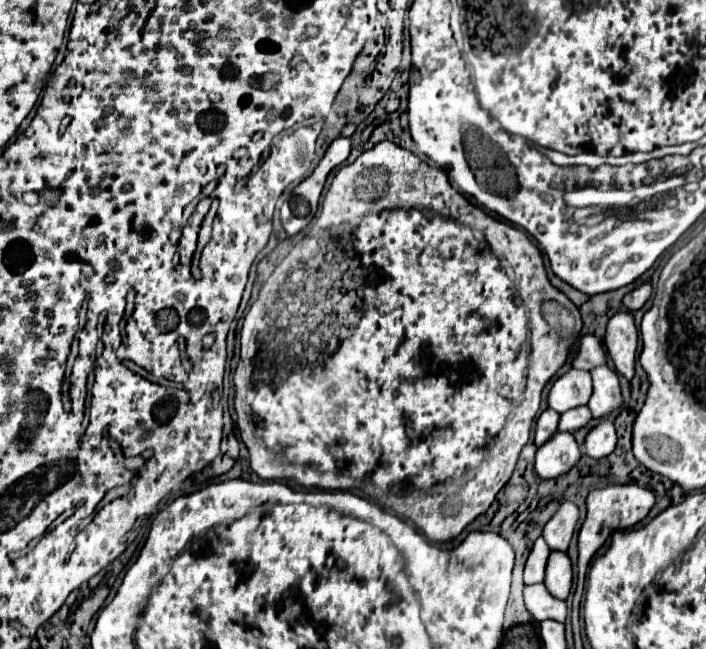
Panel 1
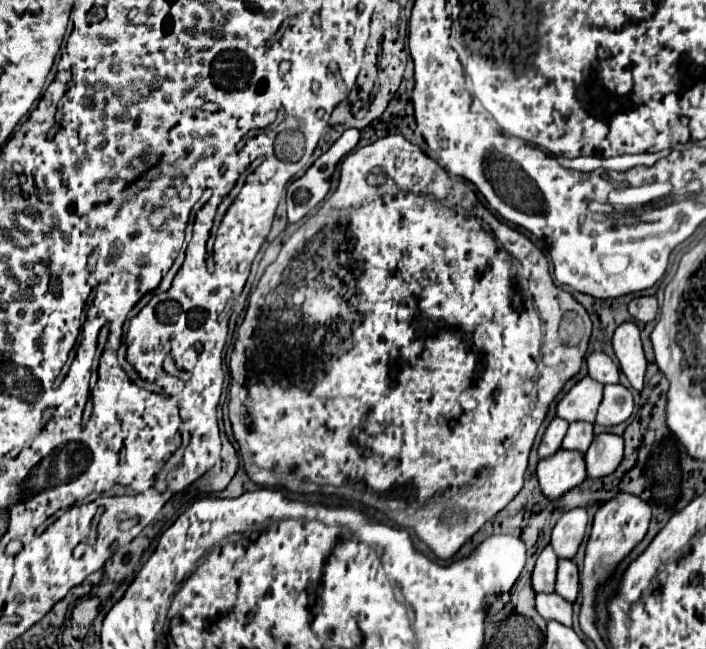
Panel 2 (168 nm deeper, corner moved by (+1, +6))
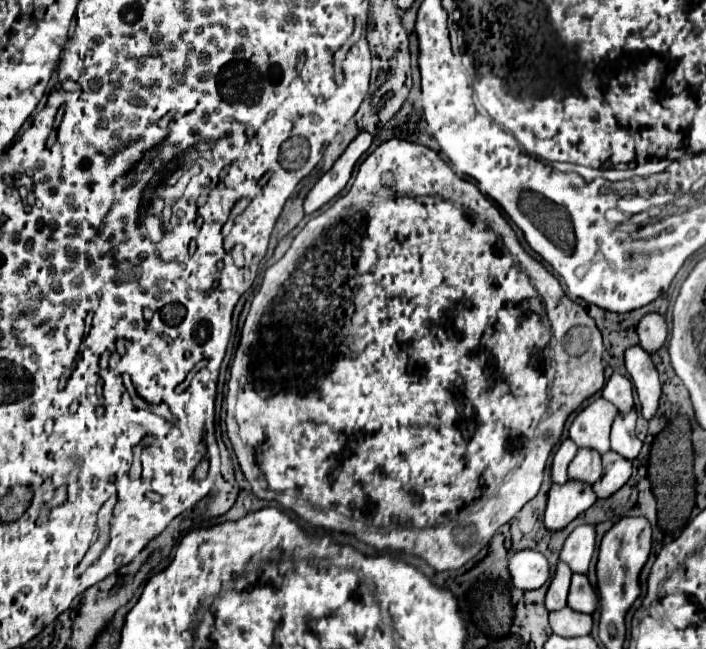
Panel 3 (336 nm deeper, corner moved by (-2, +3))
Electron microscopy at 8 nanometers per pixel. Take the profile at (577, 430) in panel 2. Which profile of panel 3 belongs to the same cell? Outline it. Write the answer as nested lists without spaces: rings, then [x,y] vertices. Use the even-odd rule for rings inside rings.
[[[579,448],[575,458],[569,464],[569,478],[585,480],[587,484],[593,484],[601,476],[601,456],[595,450]]]

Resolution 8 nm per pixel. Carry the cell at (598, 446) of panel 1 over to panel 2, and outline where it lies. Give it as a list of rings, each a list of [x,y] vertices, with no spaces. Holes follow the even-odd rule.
[[[600,433],[586,453],[586,471],[592,479],[612,475],[624,457],[624,441],[614,433]]]

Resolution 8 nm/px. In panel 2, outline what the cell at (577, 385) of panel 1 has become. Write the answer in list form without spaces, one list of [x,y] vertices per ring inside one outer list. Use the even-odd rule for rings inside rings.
[[[584,377],[560,399],[558,417],[568,423],[588,421],[594,425],[598,405],[602,403],[602,393],[604,393],[604,385],[600,385],[592,377]]]

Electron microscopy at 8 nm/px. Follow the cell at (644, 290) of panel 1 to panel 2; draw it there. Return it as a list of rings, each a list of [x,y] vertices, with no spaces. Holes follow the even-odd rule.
[[[636,297],[628,305],[630,315],[640,323],[650,323],[658,315],[658,303],[656,297]]]

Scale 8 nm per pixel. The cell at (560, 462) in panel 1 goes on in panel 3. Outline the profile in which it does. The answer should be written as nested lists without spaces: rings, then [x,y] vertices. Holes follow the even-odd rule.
[[[567,480],[565,484],[551,484],[545,526],[549,530],[565,528],[575,516],[585,512],[597,500],[593,488],[581,480]]]

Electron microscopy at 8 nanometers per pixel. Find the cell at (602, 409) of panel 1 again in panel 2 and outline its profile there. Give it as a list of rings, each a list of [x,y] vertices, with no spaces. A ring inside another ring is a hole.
[[[606,385],[604,387],[604,401],[598,409],[598,425],[614,427],[624,423],[634,411],[632,393],[624,385]]]

